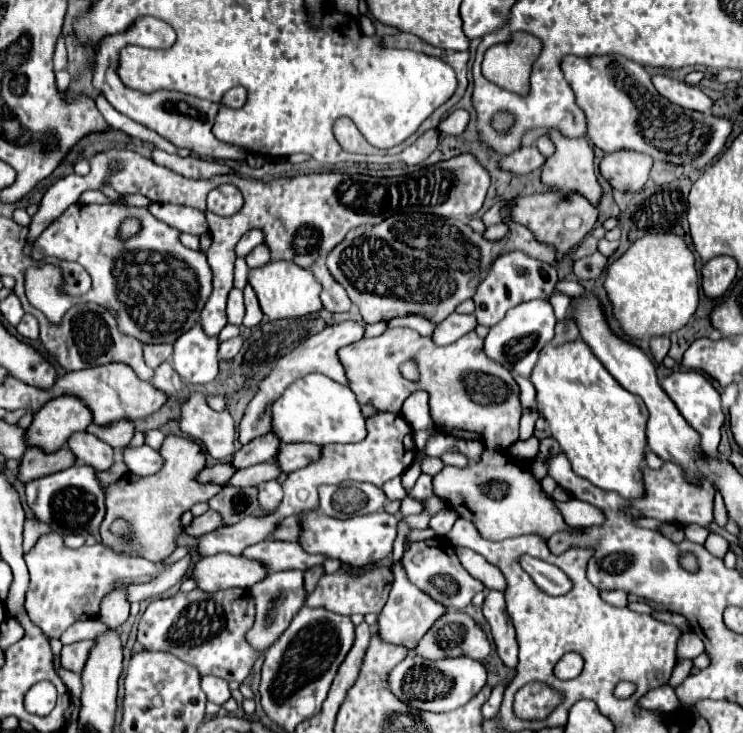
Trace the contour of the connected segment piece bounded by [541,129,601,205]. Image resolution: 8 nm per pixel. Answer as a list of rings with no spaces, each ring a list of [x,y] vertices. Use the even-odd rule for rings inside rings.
[[[549,129],[549,139],[555,145],[555,153],[545,161],[543,173],[541,173],[541,181],[545,185],[553,187],[553,189],[563,191],[563,193],[577,191],[577,193],[585,195],[593,205],[597,205],[597,199],[601,197],[601,187],[599,187],[595,171],[593,171],[593,149],[591,149],[589,141],[585,137],[567,139],[557,129]]]

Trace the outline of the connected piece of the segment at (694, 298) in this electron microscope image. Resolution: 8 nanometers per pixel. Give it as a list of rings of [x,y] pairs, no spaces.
[[[647,233],[607,267],[605,289],[623,331],[633,339],[643,339],[669,335],[693,317],[699,303],[697,281],[695,255],[683,237],[675,233]]]

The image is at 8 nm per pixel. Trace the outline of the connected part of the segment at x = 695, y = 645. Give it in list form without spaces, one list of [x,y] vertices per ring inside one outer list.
[[[687,631],[677,641],[677,659],[695,659],[703,653],[703,641],[693,633]]]

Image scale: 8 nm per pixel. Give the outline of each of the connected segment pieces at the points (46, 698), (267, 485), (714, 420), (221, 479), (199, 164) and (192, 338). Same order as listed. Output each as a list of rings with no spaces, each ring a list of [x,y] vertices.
[[[43,681],[33,685],[25,695],[25,709],[35,715],[47,715],[55,707],[57,690],[51,683]]]
[[[265,481],[257,489],[259,489],[259,503],[267,513],[273,511],[283,499],[283,487],[277,481]]]
[[[675,371],[675,373],[671,373],[669,377],[663,379],[661,387],[671,397],[671,401],[677,405],[677,409],[685,417],[685,421],[695,431],[699,431],[701,447],[705,449],[705,453],[709,453],[709,455],[715,453],[717,445],[719,445],[719,439],[721,439],[719,429],[721,429],[725,417],[723,417],[723,411],[721,411],[719,393],[713,387],[713,383],[703,373],[699,373],[699,371]]]
[[[217,463],[213,467],[207,467],[199,473],[199,481],[203,483],[219,483],[225,485],[233,475],[237,473],[237,469],[231,469],[231,463]]]
[[[155,149],[153,151],[153,161],[159,163],[159,165],[167,165],[169,169],[177,171],[179,175],[183,177],[189,177],[189,179],[211,179],[215,175],[221,175],[221,173],[235,173],[233,169],[229,169],[227,165],[219,163],[219,161],[205,161],[205,159],[199,159],[199,157],[177,157],[177,155],[169,155],[161,149]]]
[[[195,323],[183,337],[173,343],[173,367],[185,381],[195,385],[209,383],[217,377],[217,337],[207,337],[203,327]]]

